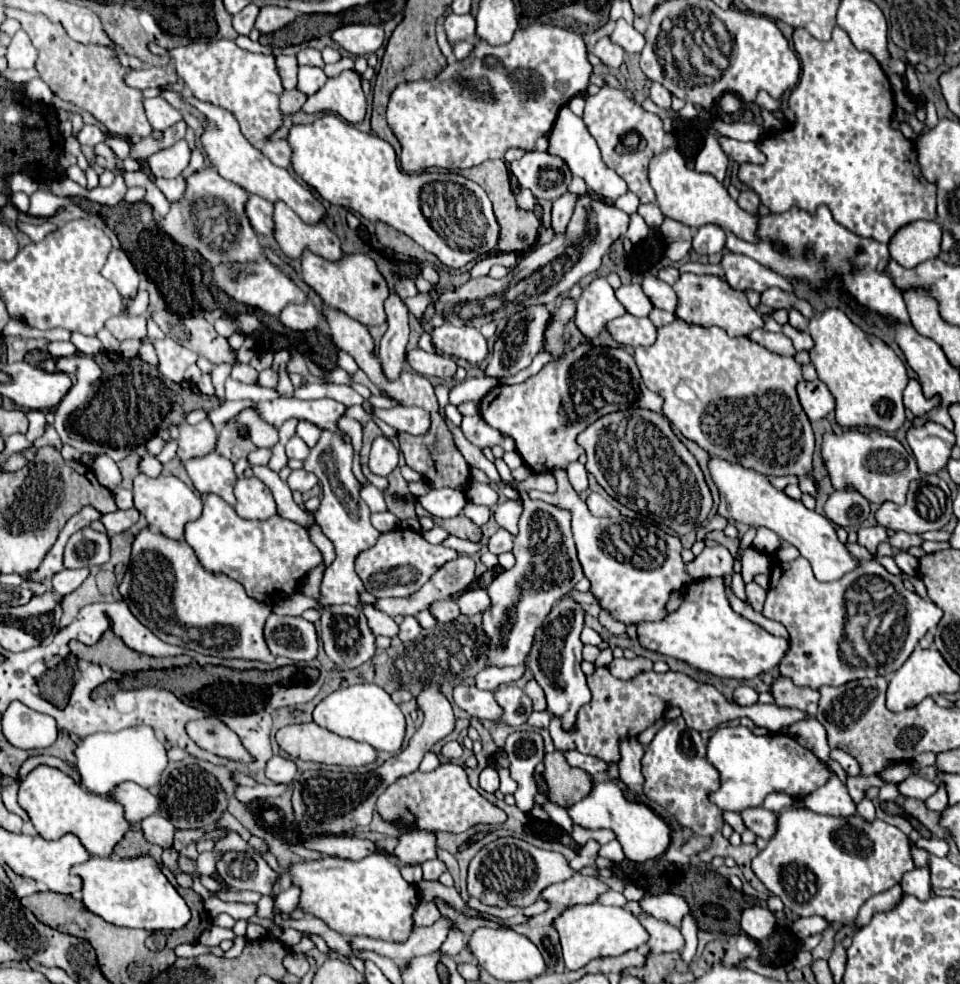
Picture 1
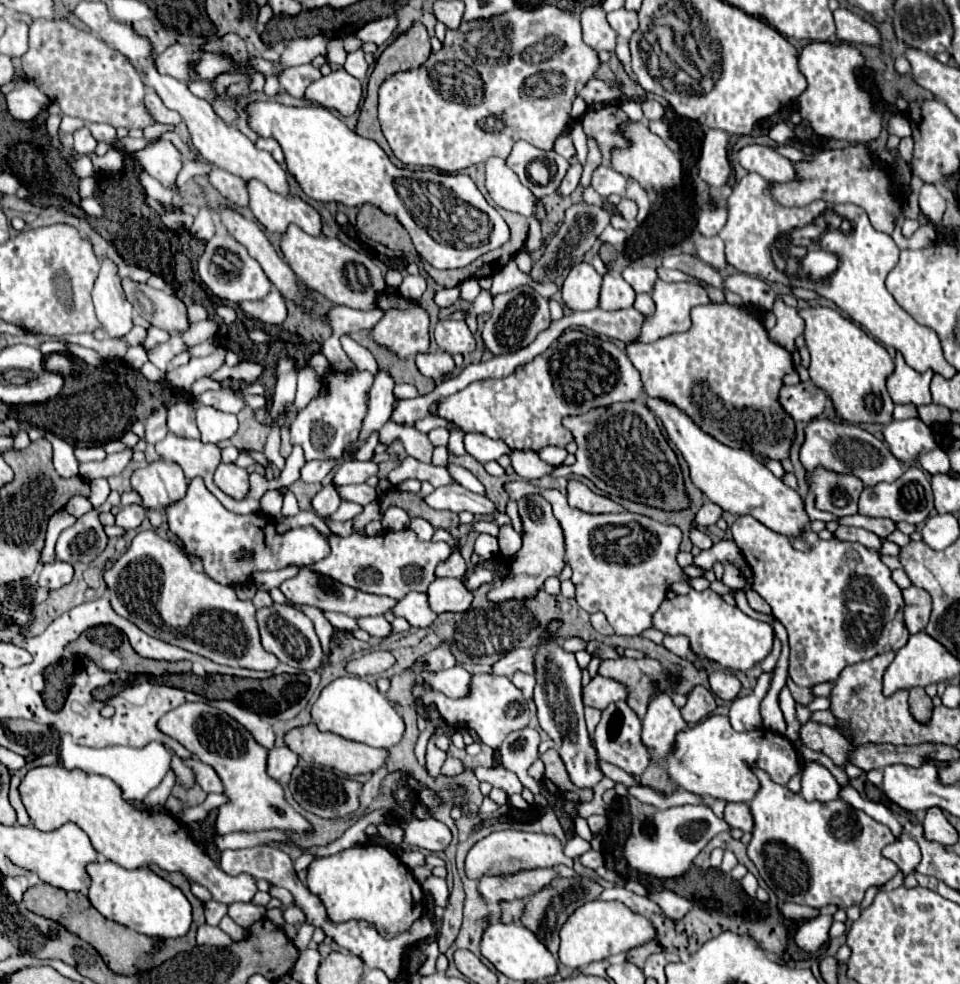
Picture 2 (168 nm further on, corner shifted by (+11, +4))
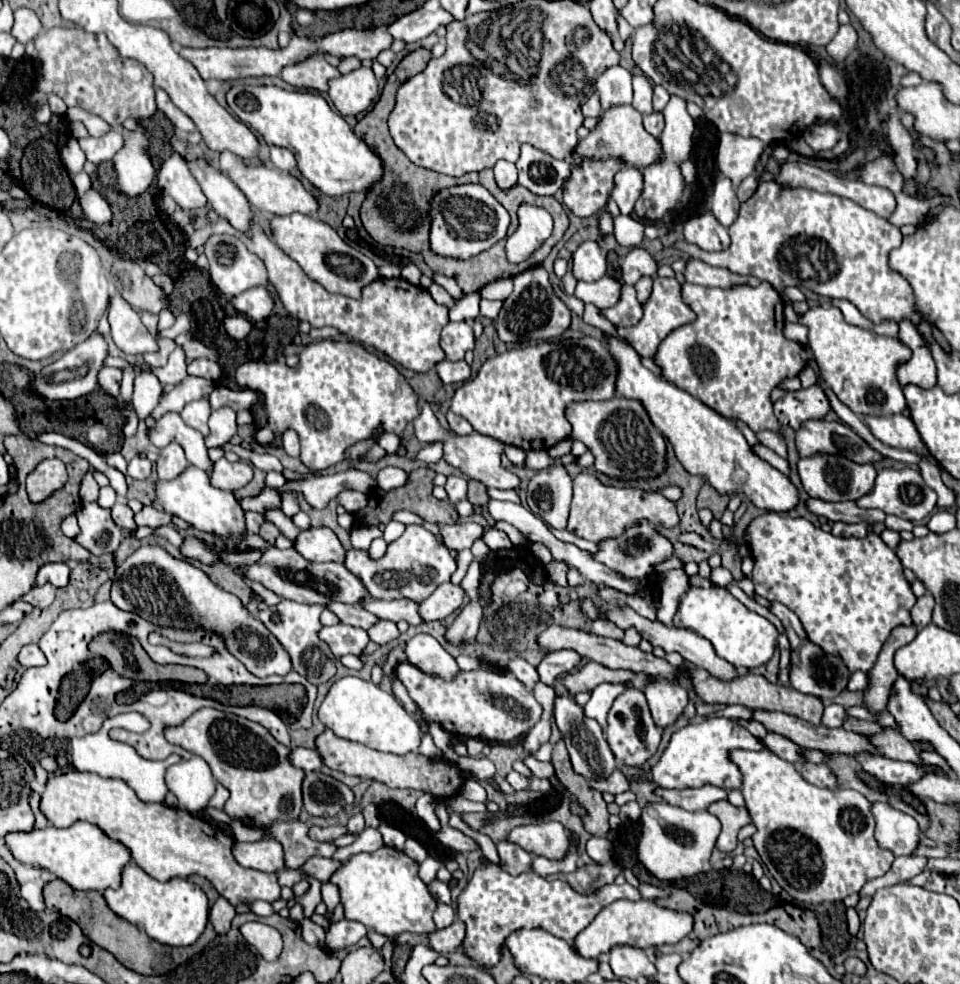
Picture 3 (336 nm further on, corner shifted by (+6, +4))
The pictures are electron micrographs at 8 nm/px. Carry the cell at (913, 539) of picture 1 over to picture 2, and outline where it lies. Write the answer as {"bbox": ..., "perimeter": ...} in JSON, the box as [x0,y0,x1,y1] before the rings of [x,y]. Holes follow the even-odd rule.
{"bbox":[839,513,897,539],"perimeter":[[[855,513],[855,515],[851,515],[851,517],[843,517],[843,519],[839,519],[839,523],[841,523],[841,525],[863,527],[863,529],[867,529],[867,531],[879,535],[881,539],[887,539],[887,537],[897,529],[895,523],[889,521],[889,519],[873,519],[873,517],[865,517],[865,515],[859,515],[859,513]]]}

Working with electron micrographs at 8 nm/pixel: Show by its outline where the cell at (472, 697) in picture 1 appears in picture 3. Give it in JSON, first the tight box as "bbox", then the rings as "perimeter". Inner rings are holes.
{"bbox":[404,633,460,679],"perimeter":[[[426,633],[414,635],[404,645],[404,653],[408,663],[416,665],[420,671],[428,675],[436,675],[442,679],[454,679],[460,671],[454,657],[432,637]]]}

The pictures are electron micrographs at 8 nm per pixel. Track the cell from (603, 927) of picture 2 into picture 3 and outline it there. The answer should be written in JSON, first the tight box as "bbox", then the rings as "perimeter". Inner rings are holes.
{"bbox":[574,899,694,959],"perimeter":[[[620,899],[604,907],[594,921],[576,937],[574,947],[586,959],[596,959],[602,953],[608,953],[614,945],[632,945],[646,949],[650,945],[664,945],[664,943],[678,943],[694,929],[694,919],[686,911],[676,911],[668,907],[660,907],[652,899],[638,899],[628,901]]]}

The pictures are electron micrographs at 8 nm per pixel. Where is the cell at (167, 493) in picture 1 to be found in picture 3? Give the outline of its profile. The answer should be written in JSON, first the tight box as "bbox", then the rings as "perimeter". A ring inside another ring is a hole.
{"bbox":[158,443,188,479],"perimeter":[[[170,443],[160,451],[158,457],[158,479],[174,479],[188,467],[184,449],[178,443]]]}

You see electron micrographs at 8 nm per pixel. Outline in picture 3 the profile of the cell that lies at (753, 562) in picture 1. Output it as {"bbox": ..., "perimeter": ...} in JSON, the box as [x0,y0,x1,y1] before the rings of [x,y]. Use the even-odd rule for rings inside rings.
{"bbox":[708,566,733,587],"perimeter":[[[722,566],[713,569],[708,579],[710,579],[714,585],[719,587],[725,587],[726,585],[733,582],[733,576],[730,571],[723,568]]]}

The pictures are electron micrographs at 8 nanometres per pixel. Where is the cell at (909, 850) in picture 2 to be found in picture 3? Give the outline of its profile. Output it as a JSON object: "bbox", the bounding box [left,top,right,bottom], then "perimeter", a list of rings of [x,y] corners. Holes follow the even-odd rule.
{"bbox":[872,803,920,855],"perimeter":[[[872,803],[876,819],[876,839],[894,855],[912,855],[920,841],[920,827],[910,815],[890,807],[888,803]]]}

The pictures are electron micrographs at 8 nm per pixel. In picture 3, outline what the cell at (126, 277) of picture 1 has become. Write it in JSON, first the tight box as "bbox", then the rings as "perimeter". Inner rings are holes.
{"bbox":[108,293,158,357],"perimeter":[[[112,293],[108,319],[112,327],[112,339],[126,355],[142,357],[144,353],[158,351],[158,343],[140,321],[140,315],[118,293]]]}

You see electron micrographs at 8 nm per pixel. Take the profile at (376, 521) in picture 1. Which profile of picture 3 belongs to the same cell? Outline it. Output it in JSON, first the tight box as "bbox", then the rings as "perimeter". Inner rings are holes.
{"bbox":[336,489,368,513],"perimeter":[[[346,489],[346,491],[342,491],[342,493],[336,497],[336,501],[338,501],[348,513],[354,513],[354,511],[360,511],[360,509],[366,507],[368,497],[366,497],[364,493],[358,493],[358,491],[350,491],[350,489]]]}

